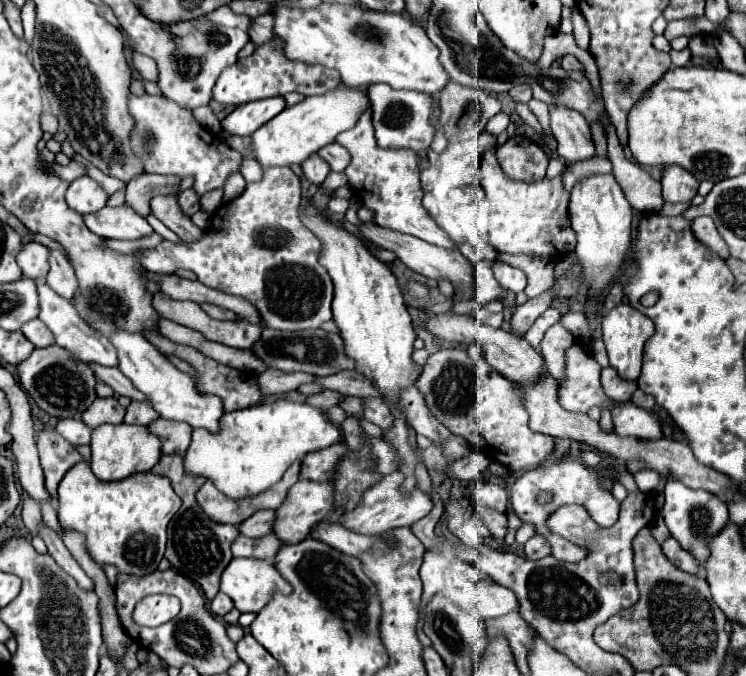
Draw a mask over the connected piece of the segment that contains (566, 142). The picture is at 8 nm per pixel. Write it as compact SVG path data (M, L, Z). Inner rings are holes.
M551 106L551 128L557 138L557 156L565 162L583 162L595 156L591 128L579 112Z

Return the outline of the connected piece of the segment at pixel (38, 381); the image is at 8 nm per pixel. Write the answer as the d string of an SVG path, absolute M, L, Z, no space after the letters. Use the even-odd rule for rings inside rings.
M51 344L47 348L35 348L31 356L17 366L17 374L21 386L37 402L37 406L57 418L71 418L75 414L81 414L97 398L93 370L87 364L77 362L71 352L59 348L57 344Z

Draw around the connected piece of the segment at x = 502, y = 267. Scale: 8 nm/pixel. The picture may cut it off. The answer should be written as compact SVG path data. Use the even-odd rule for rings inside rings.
M495 262L493 272L495 272L495 280L505 290L511 290L511 292L517 294L517 292L525 290L525 286L527 286L527 278L525 278L525 274L519 268L513 268L513 266L503 264L503 262Z

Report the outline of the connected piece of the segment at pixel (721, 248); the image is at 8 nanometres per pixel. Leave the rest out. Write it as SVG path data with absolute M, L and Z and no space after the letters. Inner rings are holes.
M701 216L699 220L695 220L691 224L691 230L695 234L695 238L705 244L711 252L717 252L723 260L729 258L729 250L727 250L727 244L723 244L723 238L719 236L713 220L709 216Z

